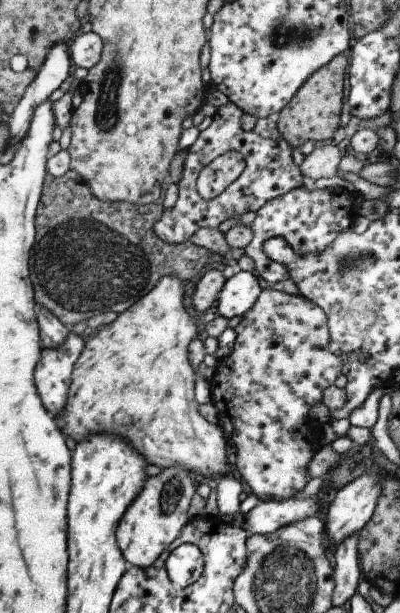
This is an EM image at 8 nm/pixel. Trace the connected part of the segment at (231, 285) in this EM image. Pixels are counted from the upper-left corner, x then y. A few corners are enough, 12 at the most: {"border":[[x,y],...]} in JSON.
{"border":[[243,270],[217,295],[220,316],[245,314],[260,295],[256,275]]}

